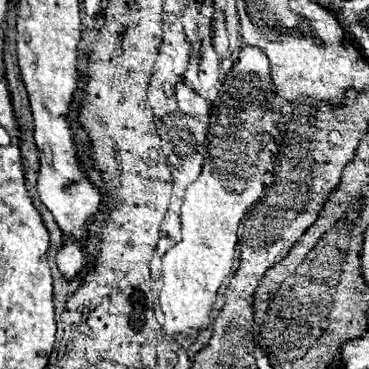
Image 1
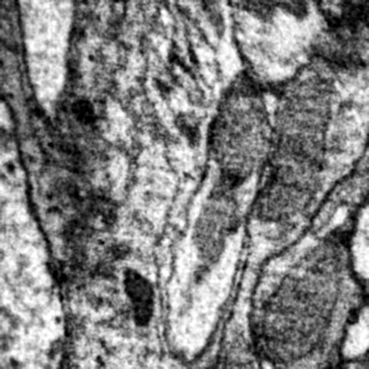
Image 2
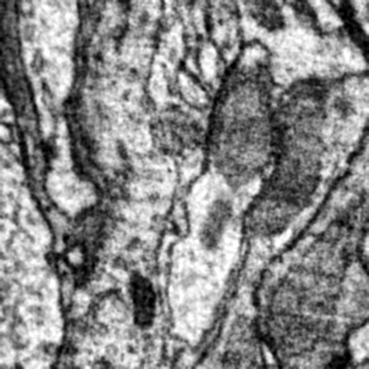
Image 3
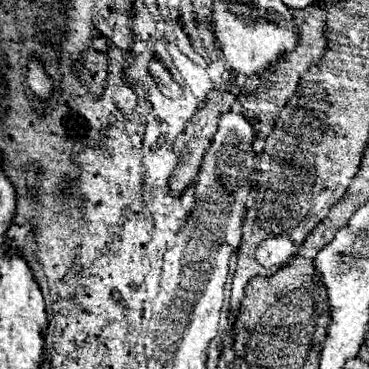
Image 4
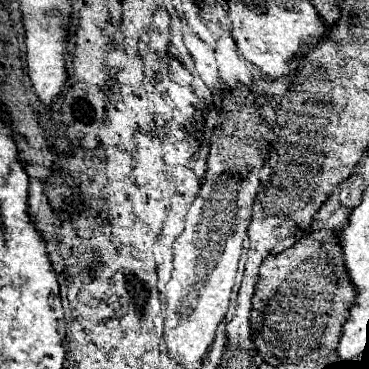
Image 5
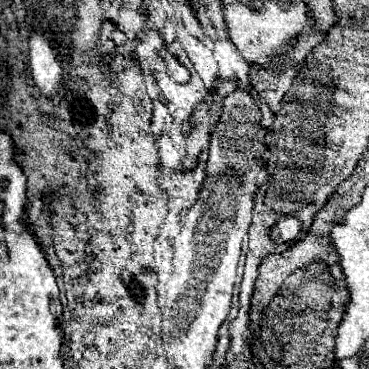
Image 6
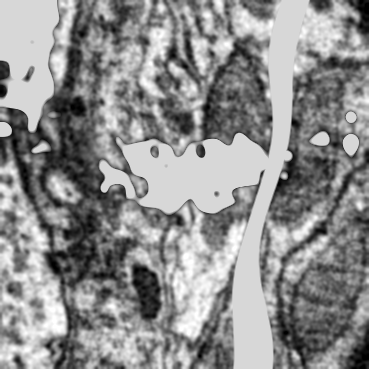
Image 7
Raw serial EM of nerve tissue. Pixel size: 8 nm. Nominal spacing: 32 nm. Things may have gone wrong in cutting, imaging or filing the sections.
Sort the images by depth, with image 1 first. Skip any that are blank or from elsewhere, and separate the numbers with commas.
1, 3, 7, 2, 5, 6, 4

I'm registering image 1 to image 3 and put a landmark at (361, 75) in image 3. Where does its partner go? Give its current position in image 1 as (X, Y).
(359, 87)

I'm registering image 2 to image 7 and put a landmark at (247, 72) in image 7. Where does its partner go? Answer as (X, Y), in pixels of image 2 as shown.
(252, 81)

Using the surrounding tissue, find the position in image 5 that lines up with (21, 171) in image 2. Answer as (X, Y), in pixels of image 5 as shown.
(21, 171)

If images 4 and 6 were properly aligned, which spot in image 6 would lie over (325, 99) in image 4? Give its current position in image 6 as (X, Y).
(331, 77)

